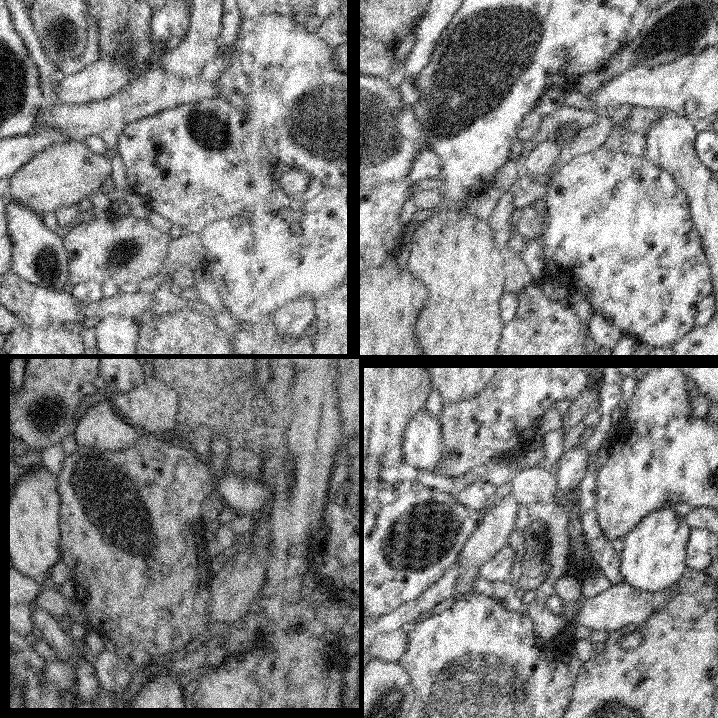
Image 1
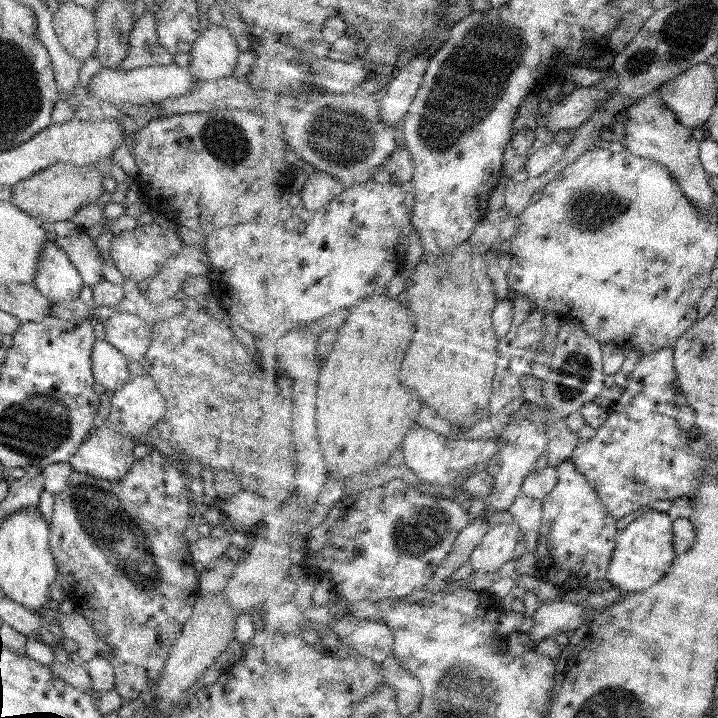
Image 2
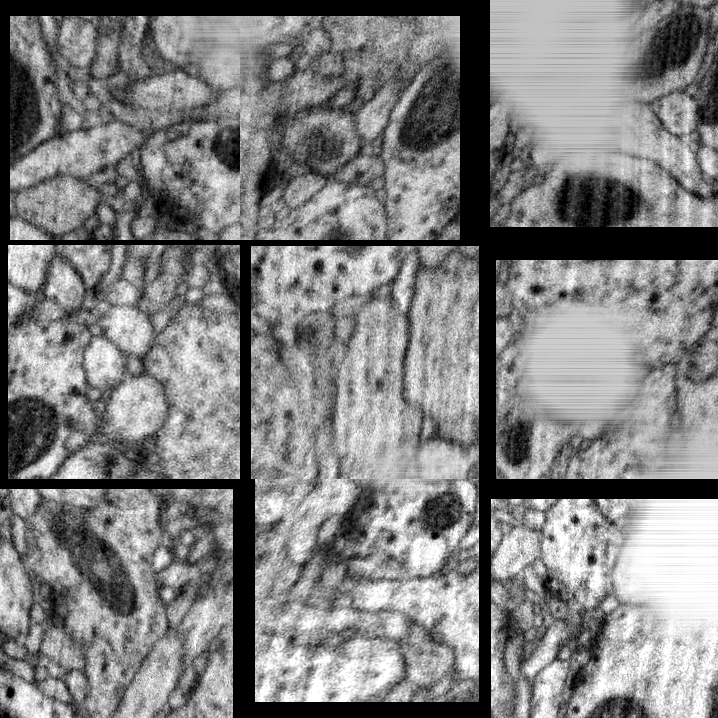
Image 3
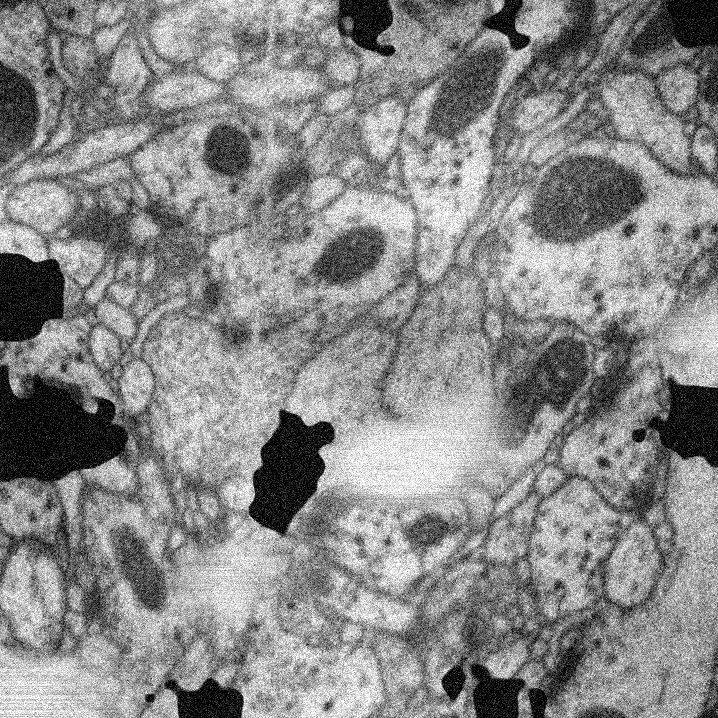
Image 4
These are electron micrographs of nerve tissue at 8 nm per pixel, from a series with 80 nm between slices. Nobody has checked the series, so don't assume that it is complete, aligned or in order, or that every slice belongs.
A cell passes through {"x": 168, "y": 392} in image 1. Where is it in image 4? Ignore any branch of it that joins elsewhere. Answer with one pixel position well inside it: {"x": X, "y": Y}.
{"x": 134, "y": 386}

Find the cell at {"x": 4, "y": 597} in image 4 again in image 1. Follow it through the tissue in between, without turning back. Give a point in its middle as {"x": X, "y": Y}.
{"x": 29, "y": 524}

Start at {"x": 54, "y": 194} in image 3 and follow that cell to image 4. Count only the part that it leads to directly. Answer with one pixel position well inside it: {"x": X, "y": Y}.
{"x": 45, "y": 205}

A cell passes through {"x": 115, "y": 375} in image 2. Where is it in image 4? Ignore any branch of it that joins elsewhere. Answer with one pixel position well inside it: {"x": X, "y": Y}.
{"x": 105, "y": 348}

